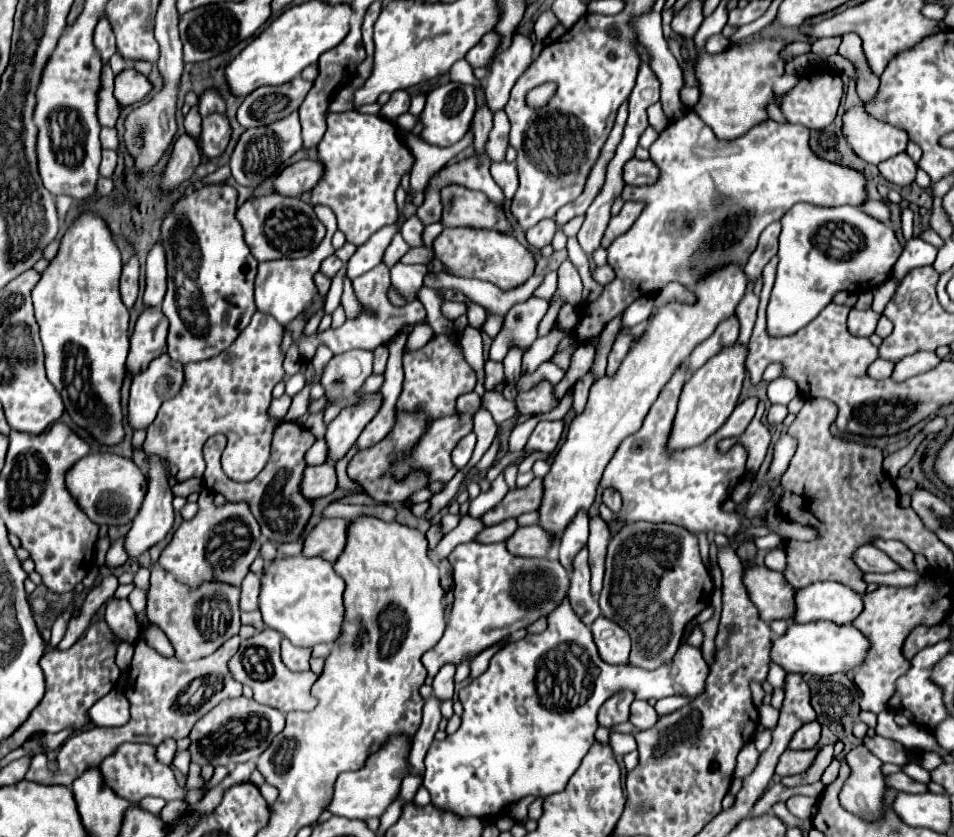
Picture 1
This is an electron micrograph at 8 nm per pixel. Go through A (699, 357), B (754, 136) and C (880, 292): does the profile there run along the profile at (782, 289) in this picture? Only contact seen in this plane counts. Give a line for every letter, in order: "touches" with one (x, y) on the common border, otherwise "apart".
A: apart
B: touches (819, 205)
C: touches (881, 283)

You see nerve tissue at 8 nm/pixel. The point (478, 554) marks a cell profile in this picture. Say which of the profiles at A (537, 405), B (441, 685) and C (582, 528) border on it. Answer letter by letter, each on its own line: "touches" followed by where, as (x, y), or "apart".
A: apart
B: touches (443, 665)
C: touches (562, 564)

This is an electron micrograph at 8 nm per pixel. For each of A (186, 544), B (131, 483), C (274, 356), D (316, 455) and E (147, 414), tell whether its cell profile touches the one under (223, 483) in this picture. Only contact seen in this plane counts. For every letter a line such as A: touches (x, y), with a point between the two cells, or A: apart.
A: touches (252, 513)
B: apart
C: touches (223, 451)
D: touches (307, 451)
E: apart

